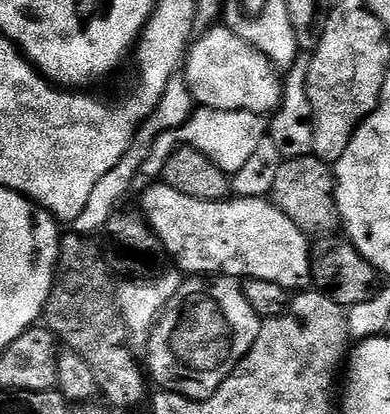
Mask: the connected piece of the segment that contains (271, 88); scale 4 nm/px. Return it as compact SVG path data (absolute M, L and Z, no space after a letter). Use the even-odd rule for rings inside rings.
M214 25L204 34L207 35L190 47L185 59L187 90L196 103L209 109L244 110L264 116L275 112L282 104L284 87L284 79L281 74L279 76L276 63L235 35L226 25Z

